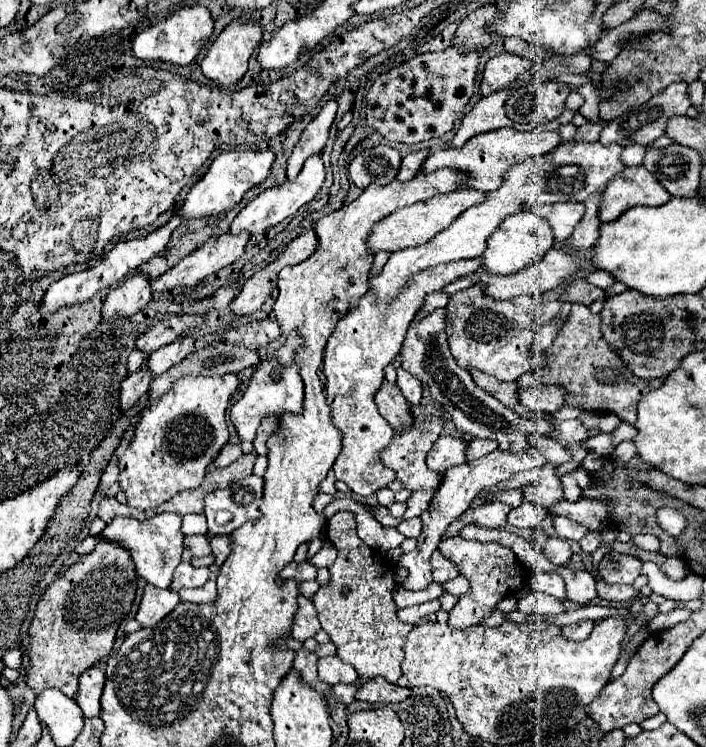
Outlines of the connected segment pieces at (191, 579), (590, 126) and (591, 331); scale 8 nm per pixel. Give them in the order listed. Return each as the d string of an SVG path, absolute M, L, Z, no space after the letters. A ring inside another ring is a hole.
M181 562L173 574L173 592L183 588L199 588L209 580L209 568L193 568L189 562Z
M587 120L577 134L575 142L597 142L599 140L599 132L607 126L607 120L599 120L599 122L591 122Z
M573 304L569 320L563 330L553 340L553 346L545 356L547 372L543 374L545 384L555 384L565 390L565 404L577 406L583 410L617 414L623 422L635 424L637 420L637 402L649 390L659 388L665 378L659 380L643 380L629 372L625 362L613 348L605 342L601 334L601 316L593 314L583 304Z

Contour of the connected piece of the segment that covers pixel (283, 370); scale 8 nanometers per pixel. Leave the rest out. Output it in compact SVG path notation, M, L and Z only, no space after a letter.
M289 336L289 340L285 342L285 348L281 348L281 352L277 352L277 360L267 362L265 358L261 360L261 364L257 366L255 376L251 378L251 384L247 388L247 392L243 394L243 398L239 402L233 404L231 408L231 422L237 430L237 436L241 440L249 440L253 442L255 438L255 430L259 428L261 420L269 414L279 414L279 412L301 412L301 404L303 404L303 384L301 384L301 376L297 372L297 366L293 364L293 356L295 350L301 346L301 336Z

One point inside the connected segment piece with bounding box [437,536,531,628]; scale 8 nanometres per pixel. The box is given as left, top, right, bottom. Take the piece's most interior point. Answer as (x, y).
(494, 571)

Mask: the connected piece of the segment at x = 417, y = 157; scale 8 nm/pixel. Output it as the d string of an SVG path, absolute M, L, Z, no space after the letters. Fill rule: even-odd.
M427 148L403 156L403 160L401 160L401 170L399 170L397 178L399 178L399 180L411 180L411 178L419 172L419 168L421 168L421 164L425 162L427 156L429 156L429 150L427 150Z

